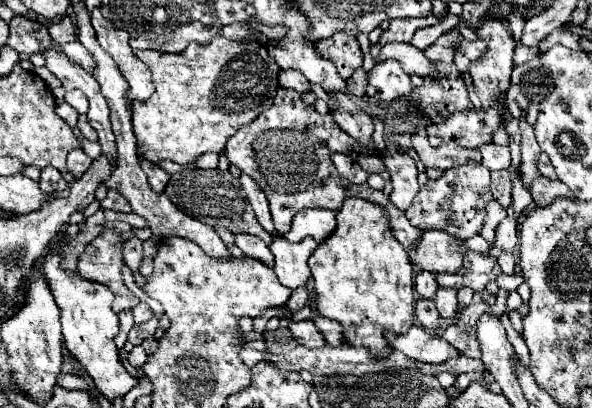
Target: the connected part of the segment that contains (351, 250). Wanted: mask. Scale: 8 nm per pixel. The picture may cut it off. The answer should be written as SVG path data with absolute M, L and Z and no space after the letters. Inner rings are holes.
M349 198L345 200L341 212L337 212L337 228L333 232L333 236L325 242L321 242L317 246L317 250L313 252L313 256L309 258L309 268L313 272L313 280L315 280L315 294L317 294L317 300L315 300L315 306L319 310L321 316L325 318L331 318L331 320L337 320L341 326L343 326L343 342L349 344L349 346L363 346L369 350L369 356L373 360L385 356L389 344L385 340L385 330L391 330L395 334L403 334L407 332L413 322L415 322L415 290L413 290L413 264L409 264L409 254L405 252L405 248L401 248L401 244L397 244L397 240L393 240L393 234L389 232L389 224L385 224L385 212L381 212L381 208L373 208L373 204L365 204L365 200L357 200L357 198Z

